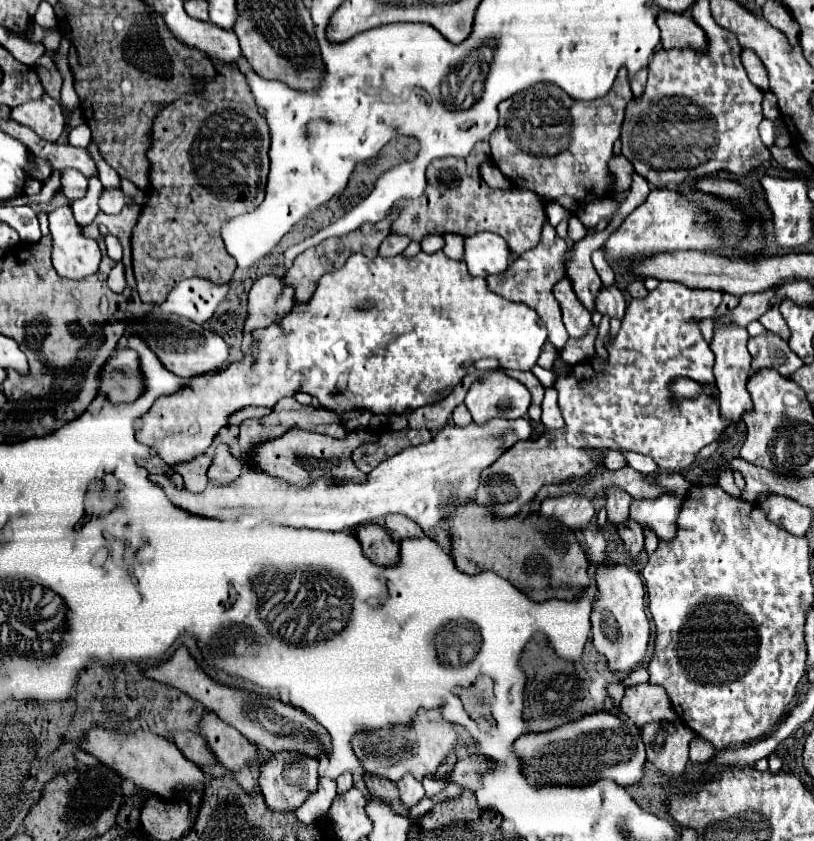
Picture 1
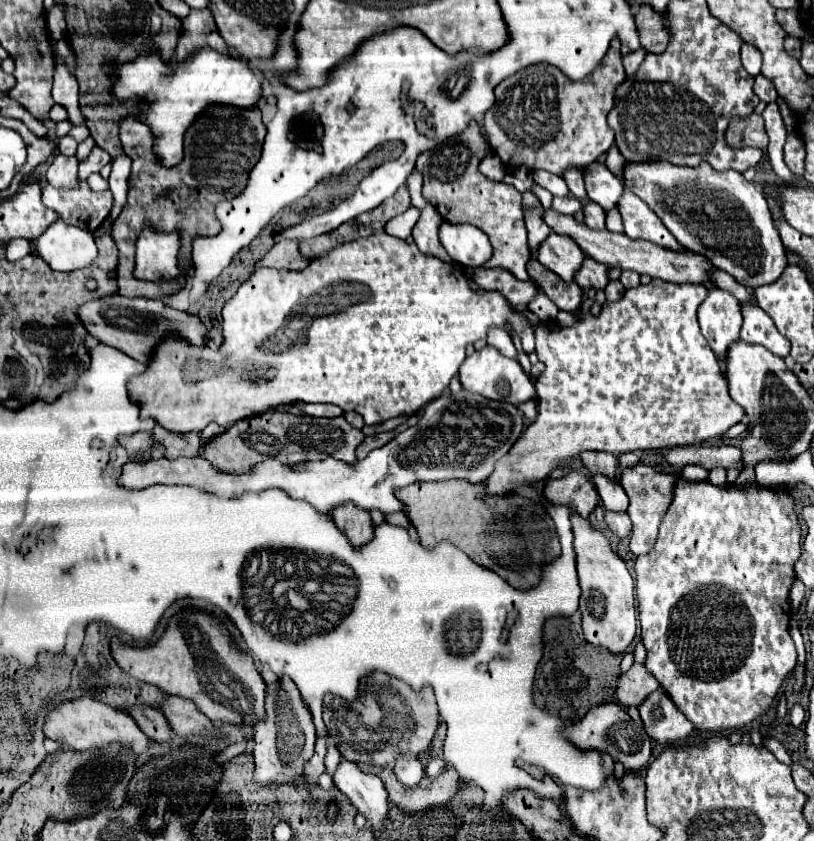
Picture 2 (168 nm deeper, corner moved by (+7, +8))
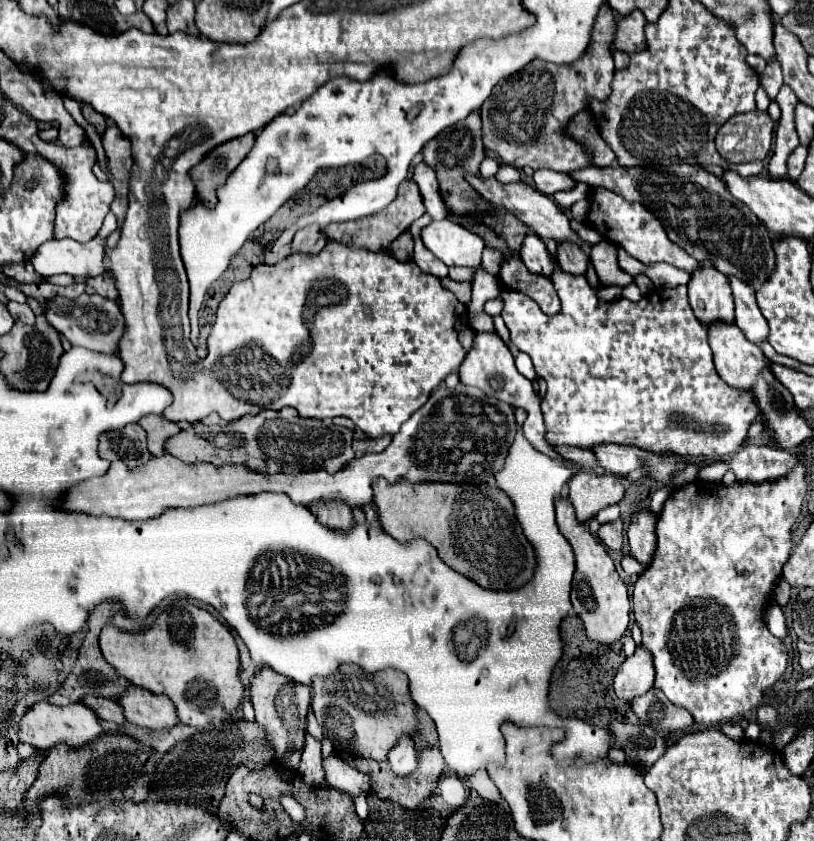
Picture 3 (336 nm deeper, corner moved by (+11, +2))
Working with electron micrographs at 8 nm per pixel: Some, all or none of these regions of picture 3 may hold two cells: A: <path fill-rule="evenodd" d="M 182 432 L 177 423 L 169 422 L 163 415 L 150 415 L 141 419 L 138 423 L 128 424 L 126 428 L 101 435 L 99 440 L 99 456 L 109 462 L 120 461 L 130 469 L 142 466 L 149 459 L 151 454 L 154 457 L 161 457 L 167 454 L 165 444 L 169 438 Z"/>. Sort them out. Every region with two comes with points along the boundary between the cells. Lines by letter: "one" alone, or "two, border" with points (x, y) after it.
A: two, border (138, 422), (146, 434), (147, 448), (151, 453)

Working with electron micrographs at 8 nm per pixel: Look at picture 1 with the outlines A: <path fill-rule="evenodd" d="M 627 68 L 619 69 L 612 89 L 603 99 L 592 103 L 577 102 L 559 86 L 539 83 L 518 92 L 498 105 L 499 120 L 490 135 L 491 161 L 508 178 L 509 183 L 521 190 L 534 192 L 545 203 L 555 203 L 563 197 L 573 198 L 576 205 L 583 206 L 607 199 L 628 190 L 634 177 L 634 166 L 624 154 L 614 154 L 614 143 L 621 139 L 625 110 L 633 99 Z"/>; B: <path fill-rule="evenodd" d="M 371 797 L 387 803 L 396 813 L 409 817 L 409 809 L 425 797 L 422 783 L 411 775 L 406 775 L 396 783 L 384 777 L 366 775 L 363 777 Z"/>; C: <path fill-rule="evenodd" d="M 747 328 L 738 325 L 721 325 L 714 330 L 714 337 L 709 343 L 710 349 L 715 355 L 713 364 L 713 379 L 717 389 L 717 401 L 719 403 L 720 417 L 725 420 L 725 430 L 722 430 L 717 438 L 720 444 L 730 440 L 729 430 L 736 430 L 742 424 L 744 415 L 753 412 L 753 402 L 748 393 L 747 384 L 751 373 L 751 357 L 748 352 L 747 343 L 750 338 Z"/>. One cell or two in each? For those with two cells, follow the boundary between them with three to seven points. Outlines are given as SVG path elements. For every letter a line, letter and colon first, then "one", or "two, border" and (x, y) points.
A: two, border (614, 154), (608, 160), (608, 169), (614, 176), (614, 193)
B: two, border (395, 783), (399, 801), (408, 809)
C: one

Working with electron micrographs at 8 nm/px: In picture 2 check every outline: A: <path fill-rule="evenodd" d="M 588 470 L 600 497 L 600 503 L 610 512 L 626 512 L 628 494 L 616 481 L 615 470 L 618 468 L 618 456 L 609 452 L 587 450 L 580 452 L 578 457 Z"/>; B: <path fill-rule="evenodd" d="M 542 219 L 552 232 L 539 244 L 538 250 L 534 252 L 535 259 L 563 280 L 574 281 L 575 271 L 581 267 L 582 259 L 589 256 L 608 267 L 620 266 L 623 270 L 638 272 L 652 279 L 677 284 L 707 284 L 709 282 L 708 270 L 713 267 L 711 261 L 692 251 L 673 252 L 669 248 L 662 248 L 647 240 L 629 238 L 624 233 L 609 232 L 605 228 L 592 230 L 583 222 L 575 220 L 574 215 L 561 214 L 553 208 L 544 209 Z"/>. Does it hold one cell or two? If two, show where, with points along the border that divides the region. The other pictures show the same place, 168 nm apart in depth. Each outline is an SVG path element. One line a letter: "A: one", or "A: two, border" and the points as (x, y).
A: two, border (589, 474), (596, 470), (610, 479), (614, 479)
B: two, border (552, 232), (570, 237), (586, 255)

